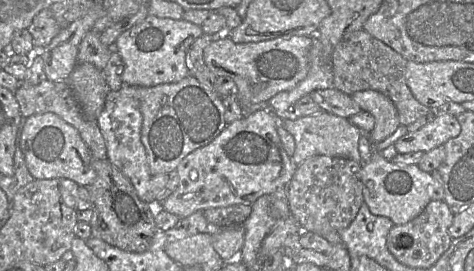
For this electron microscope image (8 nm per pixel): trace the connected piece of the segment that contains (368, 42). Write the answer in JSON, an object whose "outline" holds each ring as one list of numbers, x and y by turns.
{"outline":[[358,30,340,42,332,53,333,86,349,96,364,90,375,90,386,95,397,109,400,125,408,126,426,115,430,109,416,100,406,83,407,62,382,41,364,30]]}

